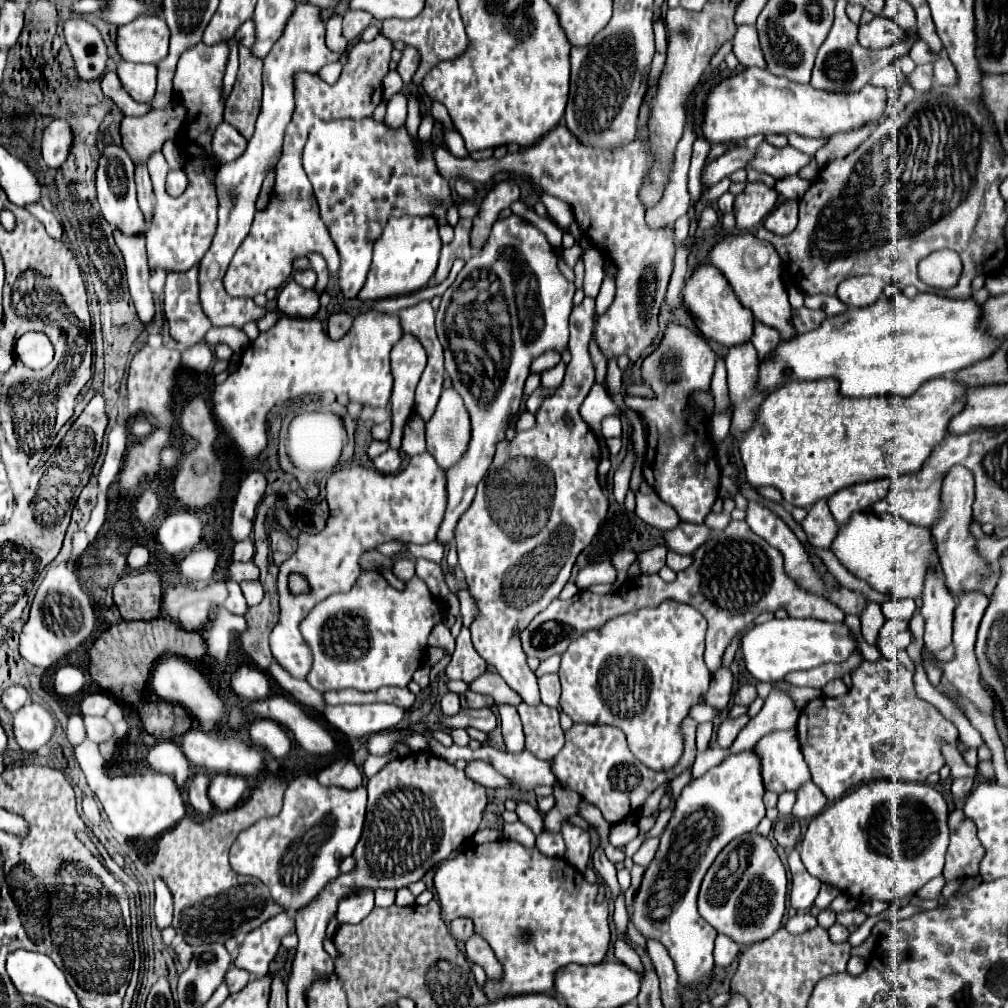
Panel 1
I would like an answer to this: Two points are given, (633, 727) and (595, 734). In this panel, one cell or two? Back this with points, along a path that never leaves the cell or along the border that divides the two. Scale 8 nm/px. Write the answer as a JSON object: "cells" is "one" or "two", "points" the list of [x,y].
{"cells":"two","points":[[573,723],[609,725],[621,729],[626,736],[628,747],[646,767],[654,771],[667,771]]}

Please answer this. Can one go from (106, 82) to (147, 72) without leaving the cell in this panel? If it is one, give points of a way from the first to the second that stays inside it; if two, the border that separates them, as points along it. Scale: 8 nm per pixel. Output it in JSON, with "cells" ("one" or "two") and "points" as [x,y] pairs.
{"cells":"two","points":[[114,68],[120,78],[120,83],[128,92],[128,95],[138,103],[150,105]]}

